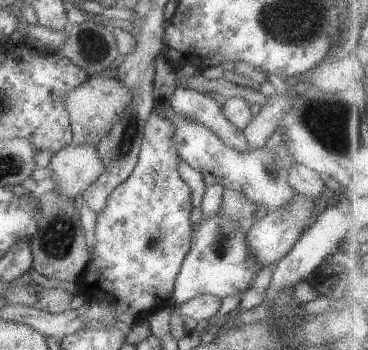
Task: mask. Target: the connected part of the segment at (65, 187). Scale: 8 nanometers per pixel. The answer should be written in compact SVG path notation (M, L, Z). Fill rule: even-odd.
M72 144L59 150L46 168L52 173L54 190L73 201L105 172L97 147L89 144Z

